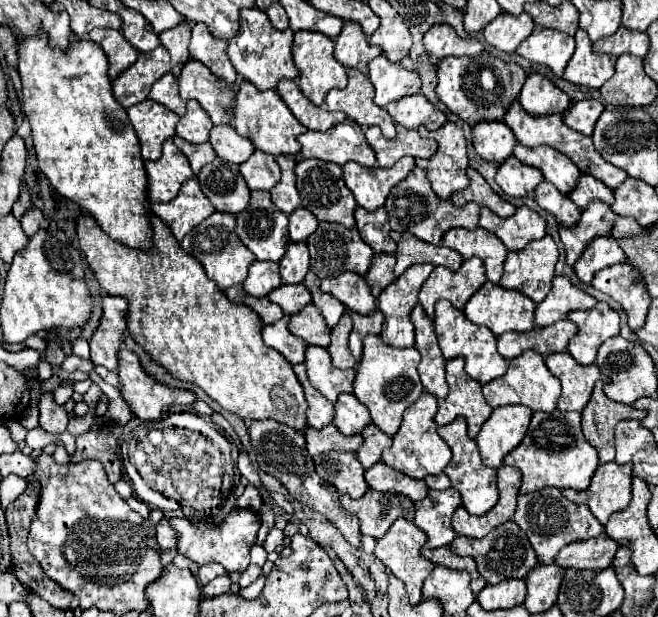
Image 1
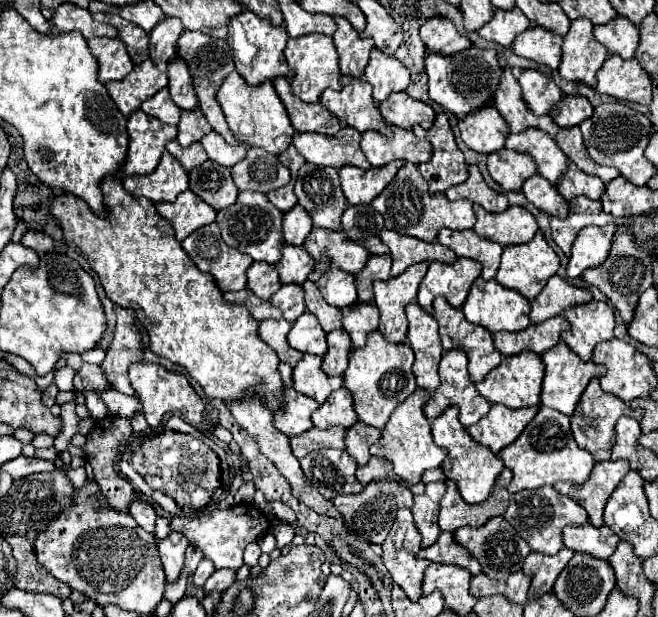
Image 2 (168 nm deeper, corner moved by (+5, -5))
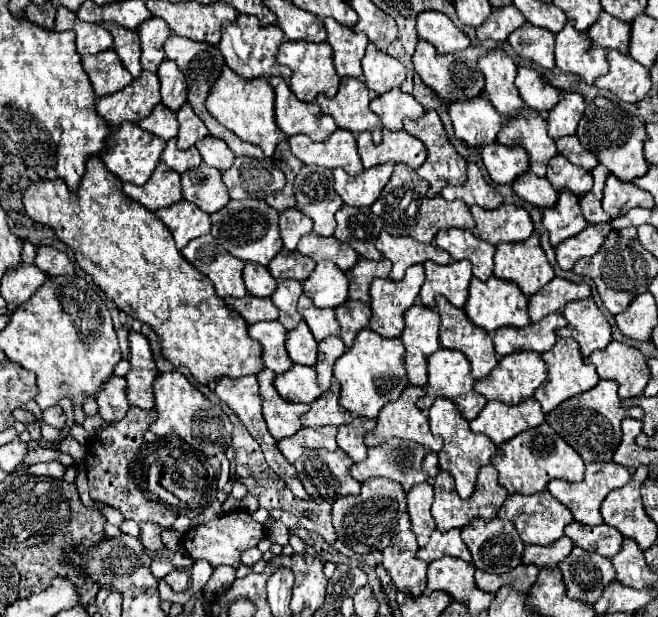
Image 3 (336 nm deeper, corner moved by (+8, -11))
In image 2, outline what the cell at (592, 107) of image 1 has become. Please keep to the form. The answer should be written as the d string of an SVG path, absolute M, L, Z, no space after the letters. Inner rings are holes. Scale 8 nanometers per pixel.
M564 95L560 103L556 103L550 111L554 123L558 127L574 127L592 115L594 107L586 97L580 95Z

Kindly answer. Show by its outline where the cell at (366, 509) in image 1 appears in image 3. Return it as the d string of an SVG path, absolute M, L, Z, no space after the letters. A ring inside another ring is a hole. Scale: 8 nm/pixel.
M367 479L361 485L361 493L357 497L341 497L333 503L333 527L341 543L345 543L355 553L367 551L383 551L397 527L399 517L407 511L407 493L401 483L393 483L389 479Z

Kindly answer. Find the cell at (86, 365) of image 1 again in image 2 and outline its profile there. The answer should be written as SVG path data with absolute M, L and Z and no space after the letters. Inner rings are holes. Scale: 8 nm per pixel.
M84 363L82 369L78 371L80 379L82 379L82 385L84 385L84 391L96 391L96 393L102 393L110 387L104 371L100 365L88 365Z

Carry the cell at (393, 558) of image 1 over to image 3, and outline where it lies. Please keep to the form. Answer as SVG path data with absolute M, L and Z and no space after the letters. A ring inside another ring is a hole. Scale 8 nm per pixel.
M401 515L397 533L393 535L389 547L383 551L383 567L391 575L395 587L409 593L411 597L419 597L427 583L427 563L415 557L417 549L419 545L411 531L409 515Z

